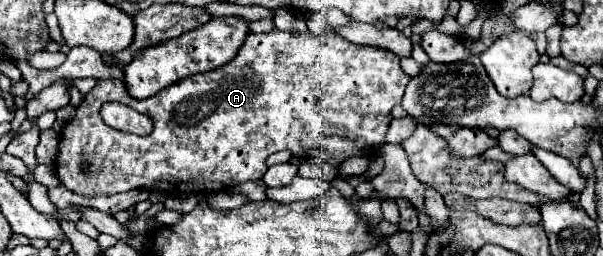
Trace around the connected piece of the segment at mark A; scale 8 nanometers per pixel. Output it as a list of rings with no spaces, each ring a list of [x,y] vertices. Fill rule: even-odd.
[[[277,28],[263,34],[247,34],[239,54],[225,66],[183,78],[145,100],[129,98],[123,80],[97,80],[61,134],[55,170],[61,184],[81,196],[111,196],[135,188],[165,194],[225,192],[247,180],[261,180],[267,168],[265,160],[279,150],[289,150],[293,156],[303,158],[317,156],[339,170],[347,158],[367,156],[375,146],[385,144],[385,134],[393,120],[391,108],[401,102],[409,80],[399,66],[399,56],[385,48],[351,44],[333,34],[315,36],[311,32],[281,32]],[[105,102],[121,102],[149,116],[153,120],[151,136],[141,138],[109,128],[95,112]],[[325,122],[349,130],[357,138],[327,138],[321,134],[321,124]],[[81,164],[89,164],[87,174],[81,172]]]

